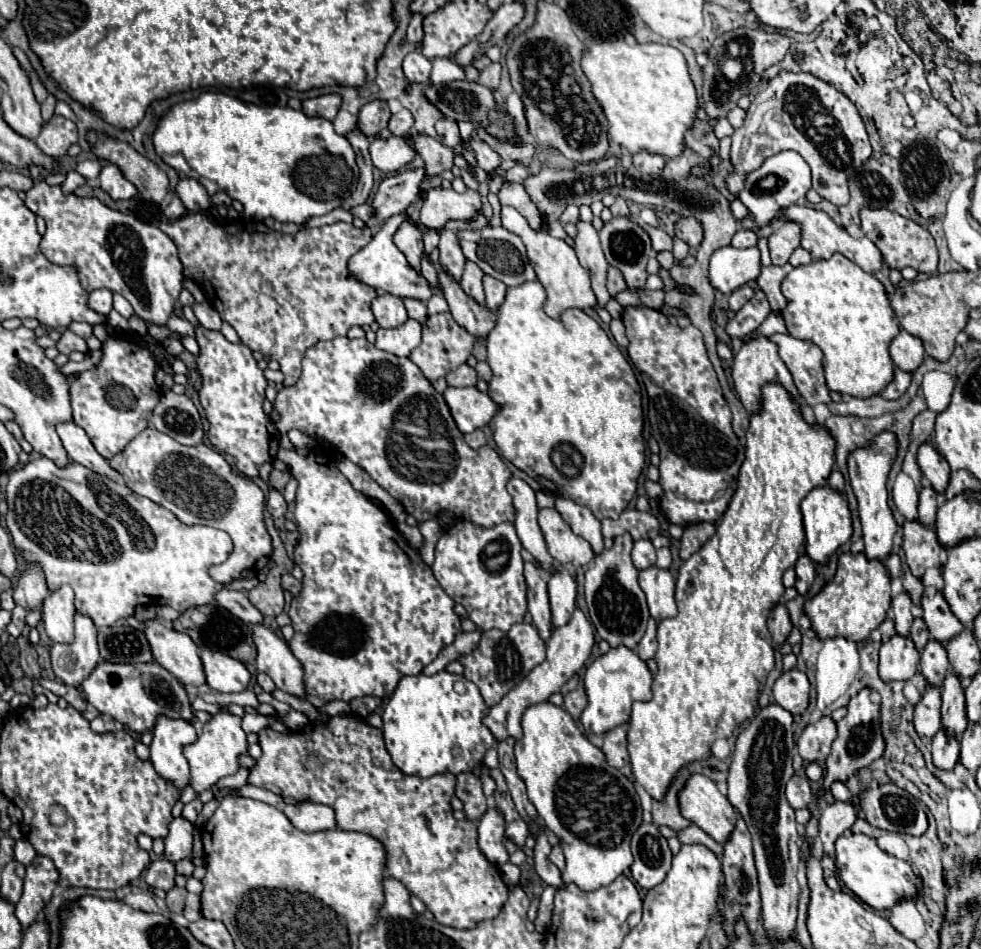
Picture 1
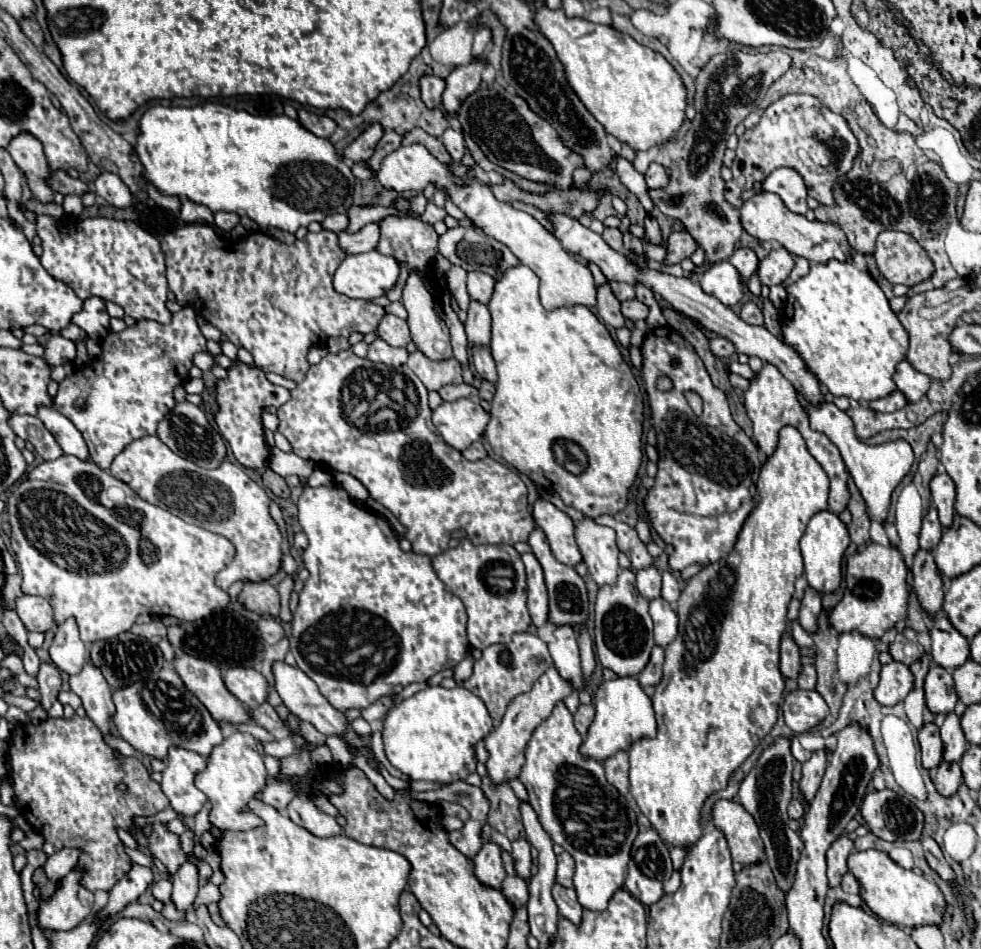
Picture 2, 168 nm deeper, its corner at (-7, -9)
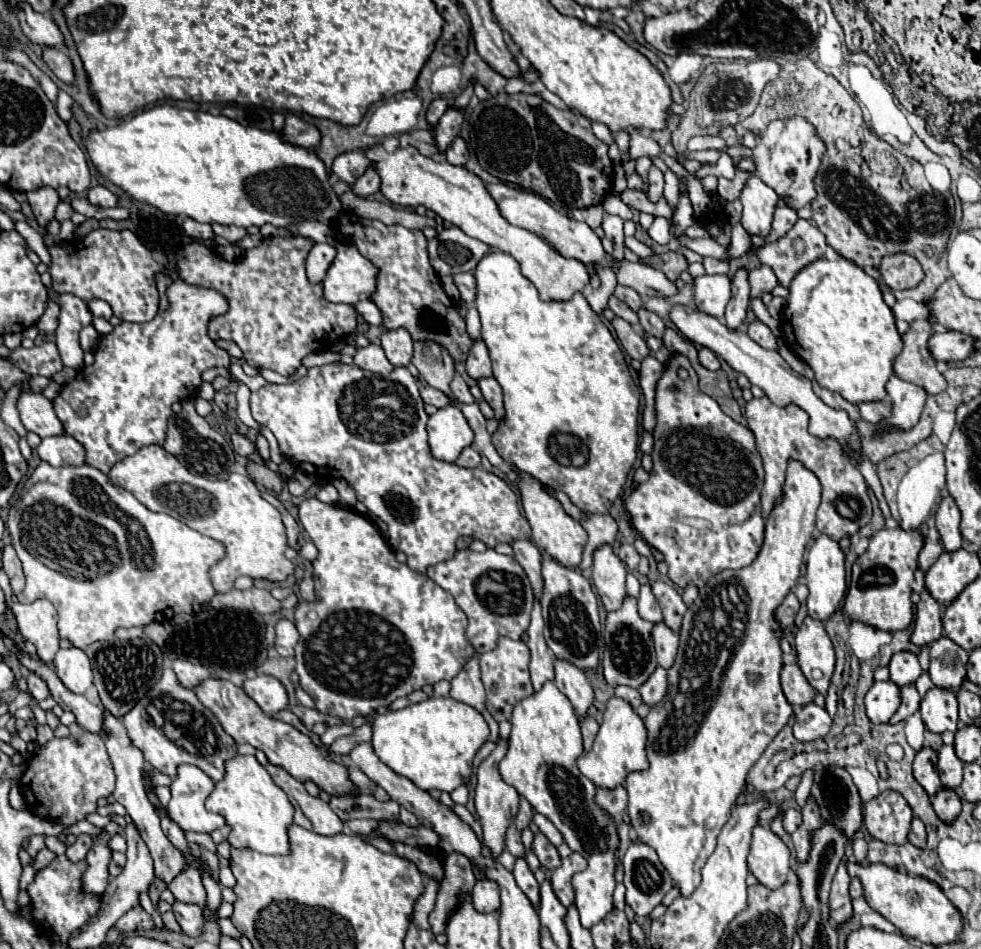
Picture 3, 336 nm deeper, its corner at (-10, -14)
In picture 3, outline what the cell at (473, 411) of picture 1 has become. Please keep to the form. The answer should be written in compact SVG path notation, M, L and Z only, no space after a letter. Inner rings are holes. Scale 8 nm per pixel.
M455 404L439 408L435 414L431 414L427 432L431 454L445 462L455 462L457 456L475 440L467 418Z

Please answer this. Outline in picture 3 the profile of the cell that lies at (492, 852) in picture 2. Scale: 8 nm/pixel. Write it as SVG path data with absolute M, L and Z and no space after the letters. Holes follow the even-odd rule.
M477 880L473 888L473 906L477 912L495 912L499 908L499 888L493 880Z

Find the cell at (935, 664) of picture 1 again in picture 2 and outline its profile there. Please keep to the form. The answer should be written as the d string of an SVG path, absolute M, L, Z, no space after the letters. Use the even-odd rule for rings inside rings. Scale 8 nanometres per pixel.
M936 663L930 665L930 671L924 679L924 693L926 693L926 707L930 709L932 715L938 713L948 715L954 711L958 697L954 691L952 673L946 671L944 667L938 667Z

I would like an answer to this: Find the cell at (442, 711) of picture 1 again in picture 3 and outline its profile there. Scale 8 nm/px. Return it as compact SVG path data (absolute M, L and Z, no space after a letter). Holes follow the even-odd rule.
M427 698L373 720L373 750L391 770L409 778L417 788L453 792L471 776L475 752L487 742L489 726L479 710L453 698Z

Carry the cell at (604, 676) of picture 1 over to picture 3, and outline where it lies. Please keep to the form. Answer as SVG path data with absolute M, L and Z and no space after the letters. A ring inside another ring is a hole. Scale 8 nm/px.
M613 696L609 698L607 708L603 712L603 724L595 736L591 752L585 752L577 760L577 766L589 780L595 782L595 786L615 788L625 782L629 772L645 770L649 766L645 744L647 744L647 728L643 718L627 700Z

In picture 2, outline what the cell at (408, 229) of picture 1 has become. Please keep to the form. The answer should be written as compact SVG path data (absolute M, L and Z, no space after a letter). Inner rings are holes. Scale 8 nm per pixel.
M418 275L408 277L408 283L402 293L402 303L408 311L408 327L416 349L422 351L432 361L450 359L452 347L448 327L438 315L434 299L426 291Z

